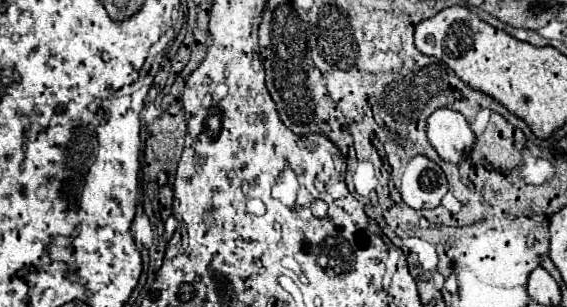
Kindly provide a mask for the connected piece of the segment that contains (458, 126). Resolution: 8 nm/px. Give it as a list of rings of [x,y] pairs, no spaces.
[[[439,108],[427,118],[427,136],[437,154],[453,164],[467,158],[475,142],[467,120],[449,108]]]

